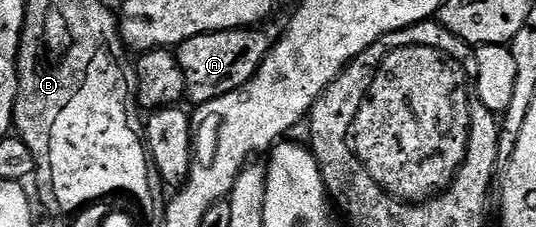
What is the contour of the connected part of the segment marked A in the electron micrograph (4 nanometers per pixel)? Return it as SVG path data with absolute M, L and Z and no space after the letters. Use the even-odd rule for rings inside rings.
M237 27L227 31L200 33L188 41L179 43L176 54L180 67L184 69L186 99L201 105L224 93L240 89L247 81L258 74L260 65L272 50L272 39L254 27Z

